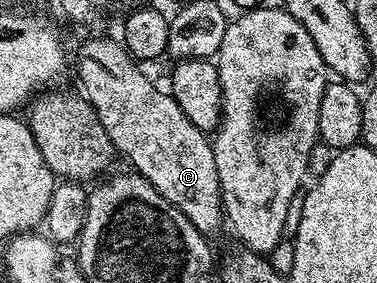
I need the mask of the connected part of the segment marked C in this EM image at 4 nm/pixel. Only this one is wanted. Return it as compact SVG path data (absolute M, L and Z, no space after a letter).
M91 38L80 48L81 93L97 112L97 120L109 132L116 151L135 165L134 173L157 188L204 236L212 236L225 222L212 139L191 123L170 93L159 91L138 70L126 49L115 42Z

